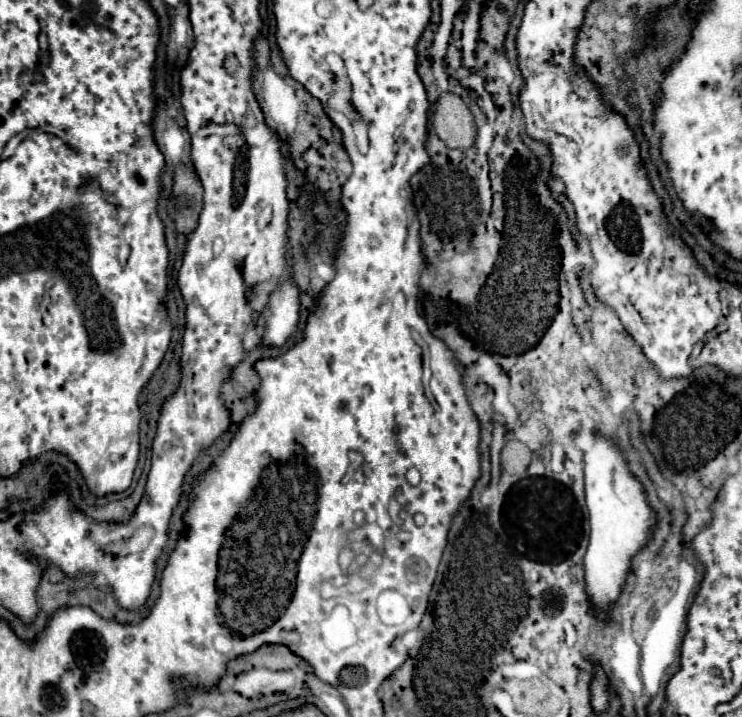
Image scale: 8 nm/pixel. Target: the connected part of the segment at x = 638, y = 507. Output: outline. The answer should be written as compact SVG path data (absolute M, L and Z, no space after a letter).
M596 434L592 448L584 456L586 474L586 505L590 532L588 552L584 556L586 570L586 594L602 618L606 618L606 606L612 604L628 576L632 556L648 542L650 528L654 524L652 510L646 502L642 484L628 472L628 466L612 440L604 440Z

